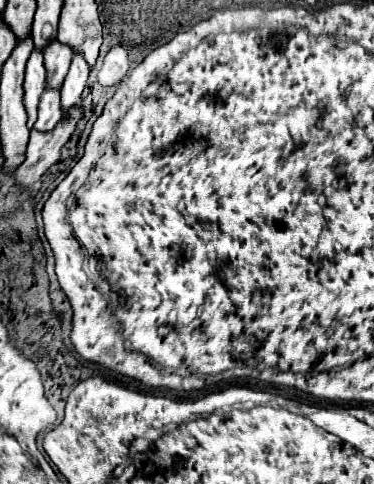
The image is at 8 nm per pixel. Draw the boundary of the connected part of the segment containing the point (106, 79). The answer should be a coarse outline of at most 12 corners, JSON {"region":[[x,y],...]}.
{"region":[[115,46],[97,74],[101,86],[117,86],[129,70],[127,52]]}

